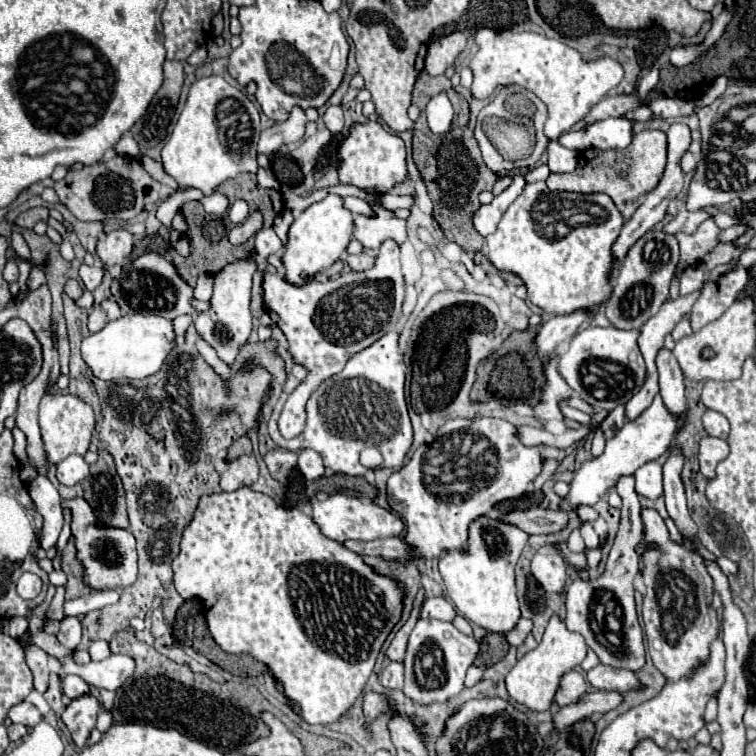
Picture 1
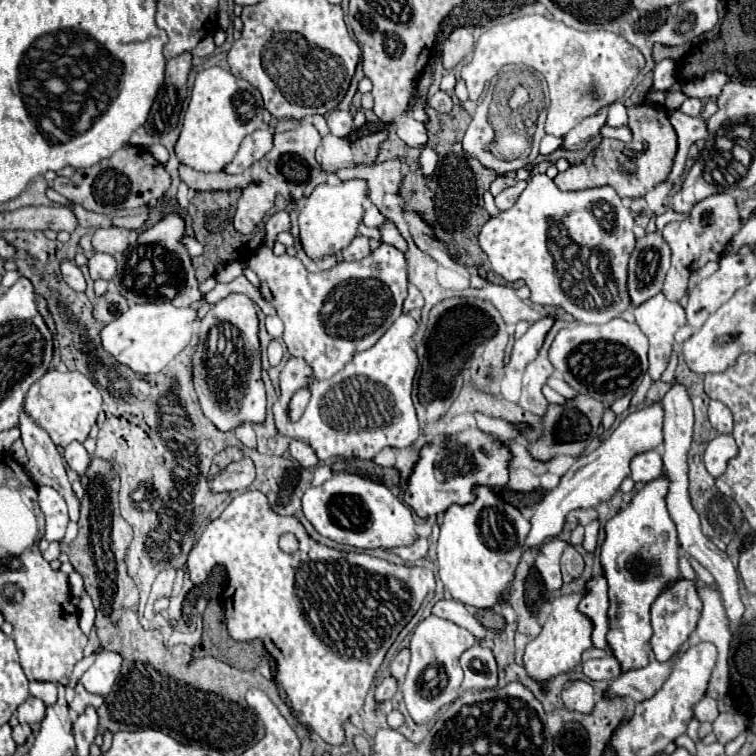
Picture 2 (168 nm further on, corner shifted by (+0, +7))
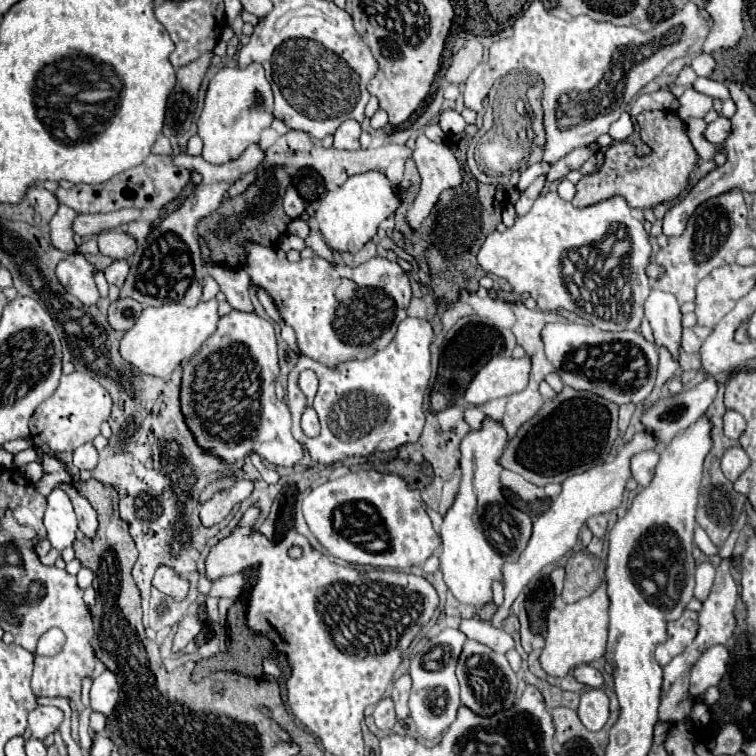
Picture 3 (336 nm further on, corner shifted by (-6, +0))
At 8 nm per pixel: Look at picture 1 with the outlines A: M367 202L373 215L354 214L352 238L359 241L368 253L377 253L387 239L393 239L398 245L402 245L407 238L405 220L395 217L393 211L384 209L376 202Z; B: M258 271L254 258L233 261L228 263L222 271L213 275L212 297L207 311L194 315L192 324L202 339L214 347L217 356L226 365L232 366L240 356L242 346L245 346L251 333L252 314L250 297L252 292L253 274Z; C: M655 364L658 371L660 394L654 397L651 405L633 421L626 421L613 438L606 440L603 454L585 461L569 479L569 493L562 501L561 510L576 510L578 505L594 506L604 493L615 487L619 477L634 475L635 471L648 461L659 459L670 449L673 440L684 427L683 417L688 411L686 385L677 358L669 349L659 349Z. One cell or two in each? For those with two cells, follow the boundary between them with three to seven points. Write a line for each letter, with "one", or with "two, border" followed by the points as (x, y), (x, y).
A: one
B: one
C: two, border (660, 394), (662, 402), (682, 419)

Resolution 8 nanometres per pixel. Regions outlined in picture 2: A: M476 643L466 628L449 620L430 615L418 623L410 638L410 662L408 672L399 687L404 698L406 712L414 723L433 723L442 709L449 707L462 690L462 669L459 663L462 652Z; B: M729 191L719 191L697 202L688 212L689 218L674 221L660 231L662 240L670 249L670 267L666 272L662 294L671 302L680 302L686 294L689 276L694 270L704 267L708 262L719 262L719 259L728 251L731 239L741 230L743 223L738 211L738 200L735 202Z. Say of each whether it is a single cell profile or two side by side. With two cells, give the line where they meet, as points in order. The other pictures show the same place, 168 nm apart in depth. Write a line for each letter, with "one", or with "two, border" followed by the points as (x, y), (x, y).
A: one
B: one

